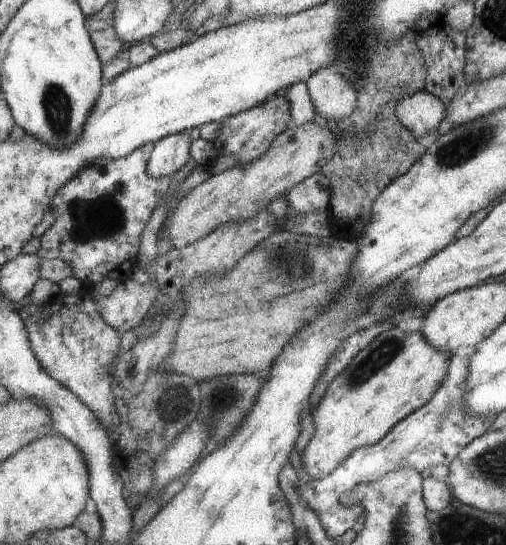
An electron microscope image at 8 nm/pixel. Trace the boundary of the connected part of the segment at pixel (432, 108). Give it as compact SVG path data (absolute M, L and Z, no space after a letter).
M424 89L408 98L399 100L394 107L399 123L407 128L415 139L441 133L446 117L446 105Z

